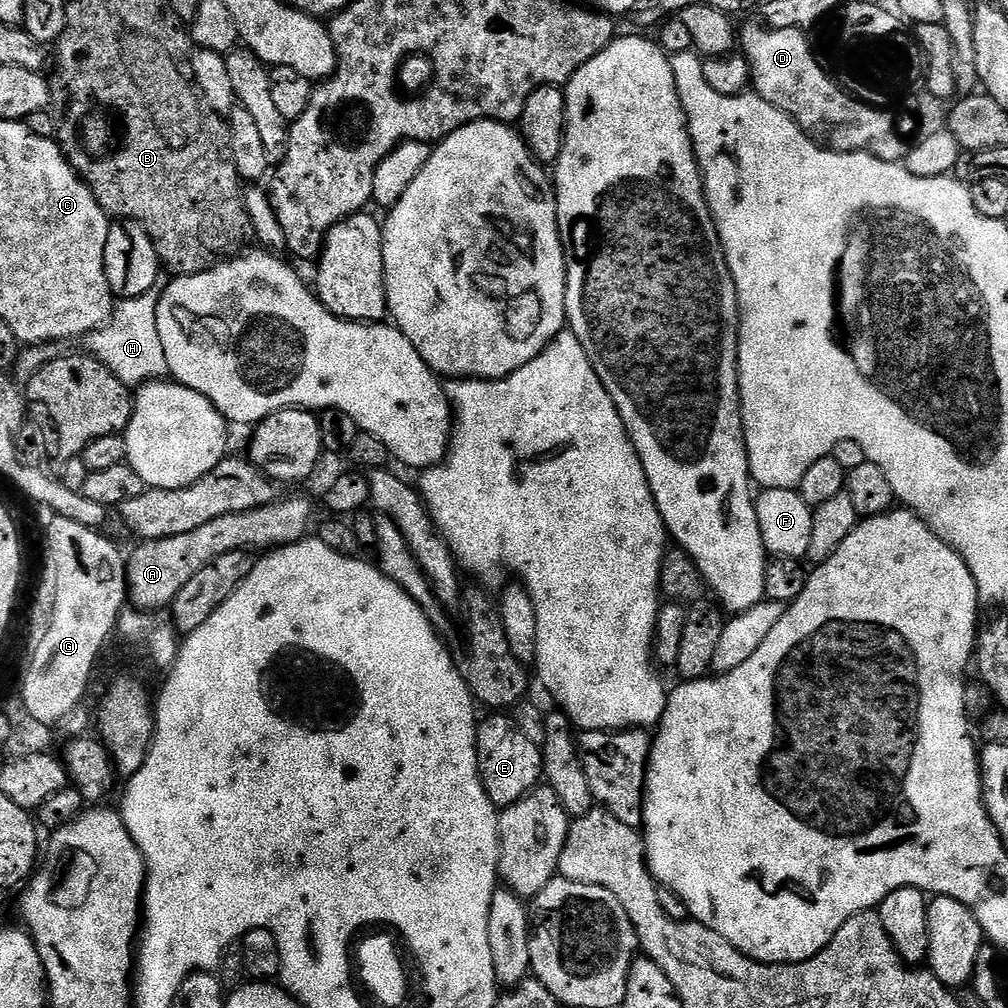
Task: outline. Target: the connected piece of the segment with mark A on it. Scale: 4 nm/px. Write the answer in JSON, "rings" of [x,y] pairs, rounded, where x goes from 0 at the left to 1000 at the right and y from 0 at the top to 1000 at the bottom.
{"rings":[[[286,492],[283,496],[282,493],[275,494],[272,499],[259,504],[229,508],[220,514],[212,514],[212,518],[204,518],[196,526],[189,526],[186,530],[136,539],[136,544],[125,552],[126,594],[132,604],[158,608],[166,604],[177,585],[181,585],[181,581],[185,581],[185,577],[188,577],[188,573],[200,565],[200,562],[208,562],[212,554],[229,548],[249,546],[258,550],[263,546],[277,546],[303,535],[309,520],[309,498],[302,492]]]}

